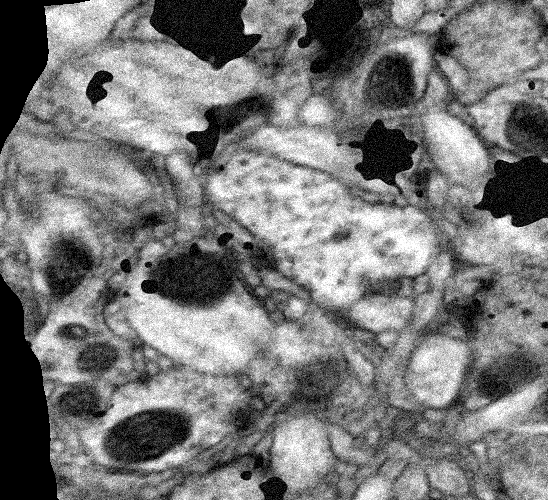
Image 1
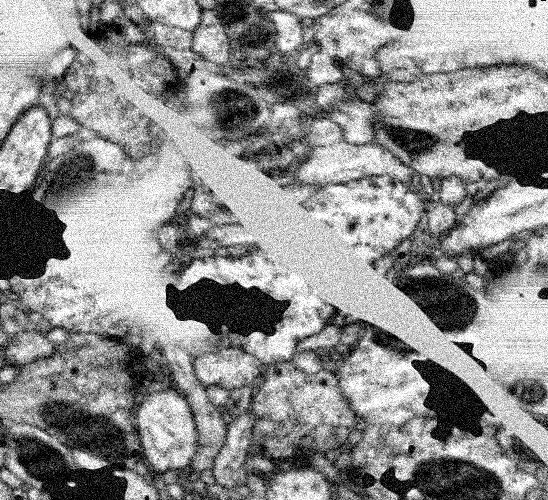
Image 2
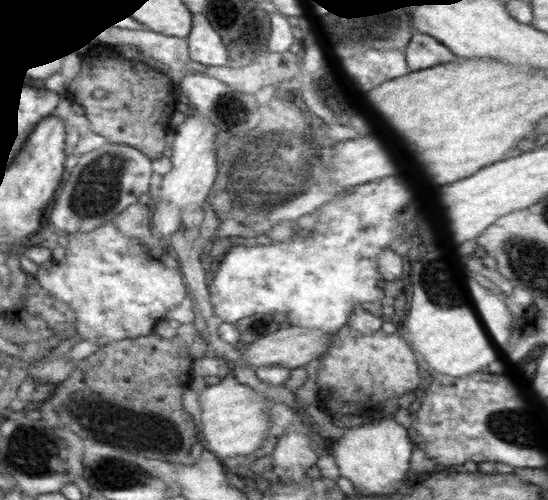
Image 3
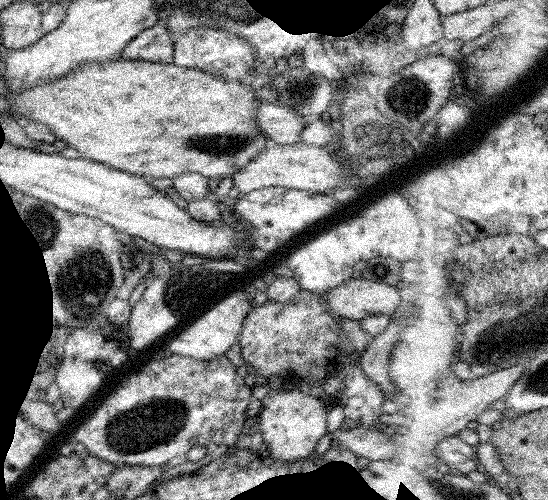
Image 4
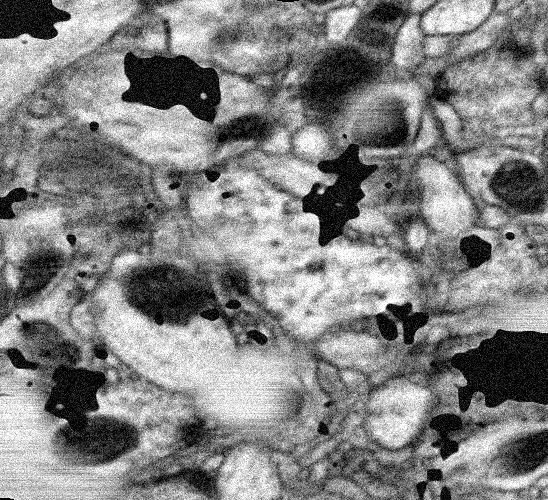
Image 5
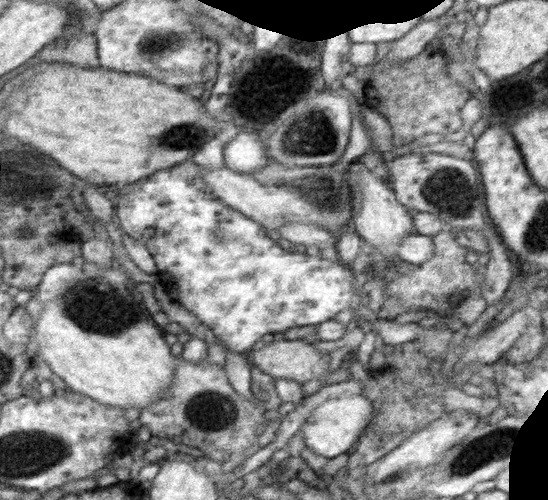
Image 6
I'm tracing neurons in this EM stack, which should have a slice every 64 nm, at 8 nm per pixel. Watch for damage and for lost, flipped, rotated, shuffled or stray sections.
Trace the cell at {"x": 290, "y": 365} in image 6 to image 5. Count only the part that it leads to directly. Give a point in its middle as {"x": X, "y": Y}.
{"x": 348, "y": 349}

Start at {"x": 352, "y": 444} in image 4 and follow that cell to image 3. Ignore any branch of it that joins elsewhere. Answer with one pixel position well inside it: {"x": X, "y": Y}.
{"x": 277, "y": 499}

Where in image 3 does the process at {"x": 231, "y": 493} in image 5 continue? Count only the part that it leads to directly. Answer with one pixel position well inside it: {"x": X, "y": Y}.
{"x": 373, "y": 453}

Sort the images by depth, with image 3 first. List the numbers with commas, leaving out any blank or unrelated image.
3, 4, 2, 1, 5, 6

